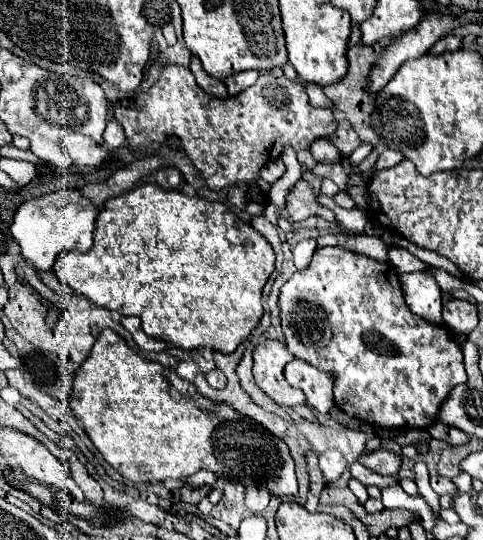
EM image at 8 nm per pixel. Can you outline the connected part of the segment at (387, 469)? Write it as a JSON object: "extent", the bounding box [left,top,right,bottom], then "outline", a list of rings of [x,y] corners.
{"extent":[357,449,401,475],"outline":[[[373,449],[373,451],[363,451],[359,457],[357,457],[357,461],[363,465],[363,467],[367,467],[367,469],[371,469],[371,471],[375,471],[375,473],[381,473],[381,475],[397,475],[397,471],[399,471],[399,465],[401,465],[401,457],[399,455],[395,455],[395,453],[391,453],[391,451],[385,451],[385,449]]]}

